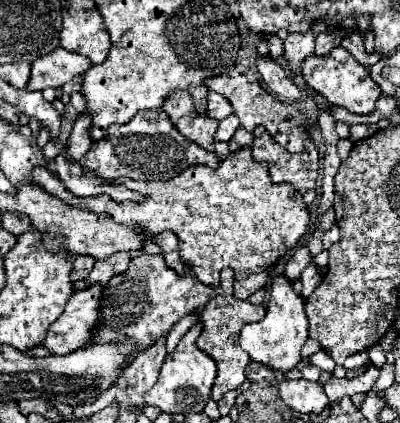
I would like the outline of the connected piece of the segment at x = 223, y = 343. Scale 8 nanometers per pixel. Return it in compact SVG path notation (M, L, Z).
M216 294L200 312L200 322L204 324L204 332L198 336L196 346L206 352L208 356L214 358L216 366L218 366L218 376L214 380L214 388L212 388L212 398L218 402L228 390L236 390L244 380L244 368L248 364L248 354L240 348L238 344L238 334L240 328L248 322L258 322L262 316L266 314L264 306L254 306L248 300L238 300L234 296L224 296L224 294Z

